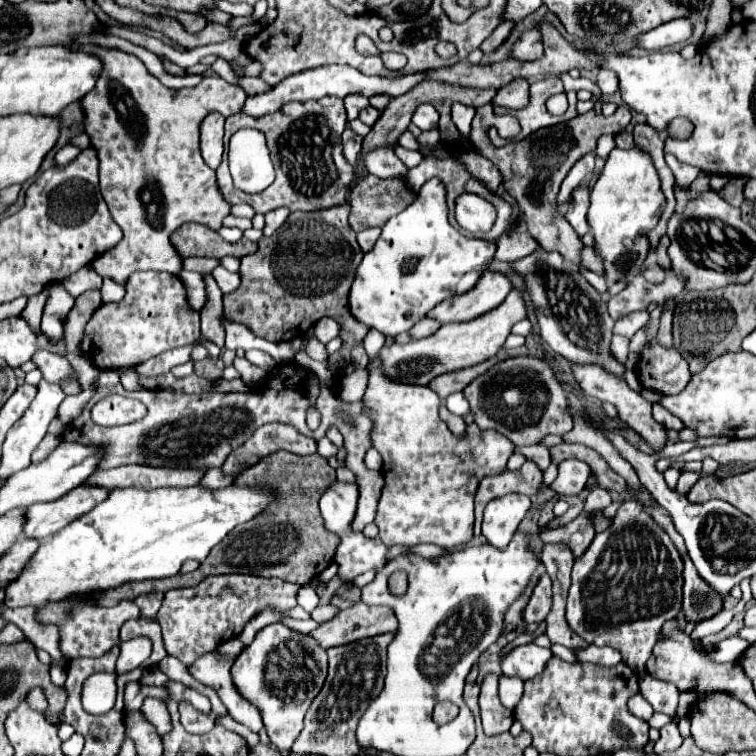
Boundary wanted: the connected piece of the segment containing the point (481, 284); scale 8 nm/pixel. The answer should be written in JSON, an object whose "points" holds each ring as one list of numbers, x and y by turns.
{"points":[[486,271,486,275,482,275,474,291,468,291,466,295,458,295,454,299,444,299,426,317,436,319,438,323,470,321,496,309,510,291,512,291,512,285,504,275]]}

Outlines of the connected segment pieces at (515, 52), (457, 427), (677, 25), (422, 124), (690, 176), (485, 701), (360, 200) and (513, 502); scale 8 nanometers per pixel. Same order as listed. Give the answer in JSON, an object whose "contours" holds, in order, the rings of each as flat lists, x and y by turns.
{"contours":[[[530,29,520,35,520,39,514,43,510,51,510,59,520,61,536,61,542,57,542,37,538,31]],[[441,406,439,409,439,415,442,420,444,420,448,424,448,428,455,434,455,435,463,435,466,430,466,423,462,417,453,415,448,411,446,406]],[[674,19,670,23,664,23,652,31,646,31,642,35,634,37,634,43,638,49,658,51,676,43,682,43,692,33,692,21,690,19]],[[422,103,422,105,416,107,414,117,412,117,412,123,420,131,430,131,430,129,436,129,438,127,438,119,440,119,440,113,436,111,436,107,430,105,430,103]],[[666,155,666,163,675,177,676,184,680,186,685,186,685,182,693,182,698,176,698,172,700,172,700,170,694,166,680,163,680,161,674,159,672,155]],[[488,673,484,677,482,687,480,687,478,705,480,705,482,727,484,727,486,735,504,733,514,723,514,713,508,711,500,703,500,697,498,697,498,675,496,673]],[[364,177,360,179,350,191,350,225,354,231,362,231,366,227,382,227,392,215,398,215,414,201,414,195,406,195,406,187,402,179,378,179,378,177]],[[510,493,490,501,484,509,482,535,488,539,490,545,506,547,528,509,530,499,518,493]]]}

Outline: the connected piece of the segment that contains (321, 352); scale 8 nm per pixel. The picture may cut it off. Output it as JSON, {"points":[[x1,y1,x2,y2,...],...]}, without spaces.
{"points":[[314,337,308,341,306,353,308,353,312,359,316,359,316,361,326,361,326,349,324,349,324,345,316,343,316,339,314,339]]}

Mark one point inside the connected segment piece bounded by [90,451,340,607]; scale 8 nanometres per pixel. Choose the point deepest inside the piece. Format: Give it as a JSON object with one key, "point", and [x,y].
{"point":[288,540]}

